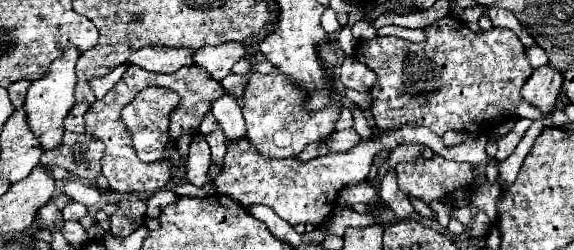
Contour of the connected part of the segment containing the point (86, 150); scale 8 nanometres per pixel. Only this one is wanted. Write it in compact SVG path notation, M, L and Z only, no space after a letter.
M64 133L64 141L58 149L42 153L40 163L46 167L64 167L72 175L80 179L88 179L92 183L98 181L98 175L102 171L102 153L104 145L102 141L90 137L88 133Z

